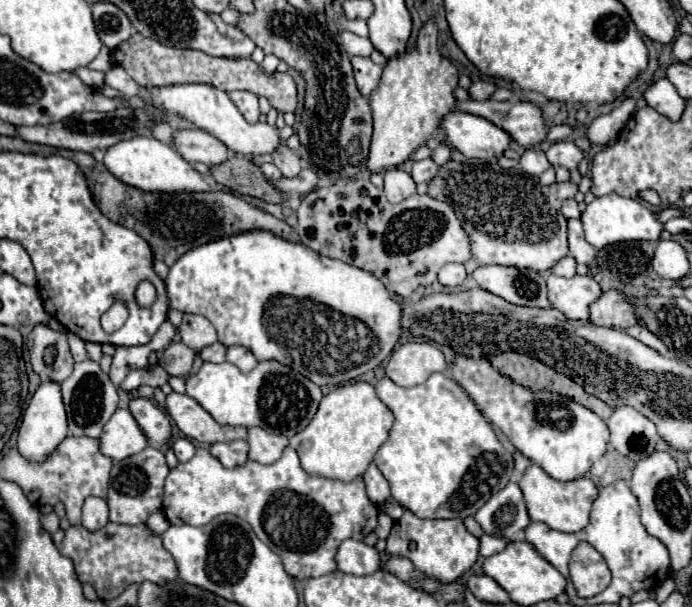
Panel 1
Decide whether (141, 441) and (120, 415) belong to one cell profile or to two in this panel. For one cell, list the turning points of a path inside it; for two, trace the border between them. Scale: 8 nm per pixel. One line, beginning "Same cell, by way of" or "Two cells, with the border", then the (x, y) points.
Same cell, by way of (131, 429)

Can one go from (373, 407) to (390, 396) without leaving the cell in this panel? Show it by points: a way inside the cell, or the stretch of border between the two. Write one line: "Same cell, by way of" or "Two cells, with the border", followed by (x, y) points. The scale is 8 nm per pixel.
Two cells, with the border (374, 384), (377, 398), (393, 412), (394, 416), (388, 440), (375, 454), (374, 463)

